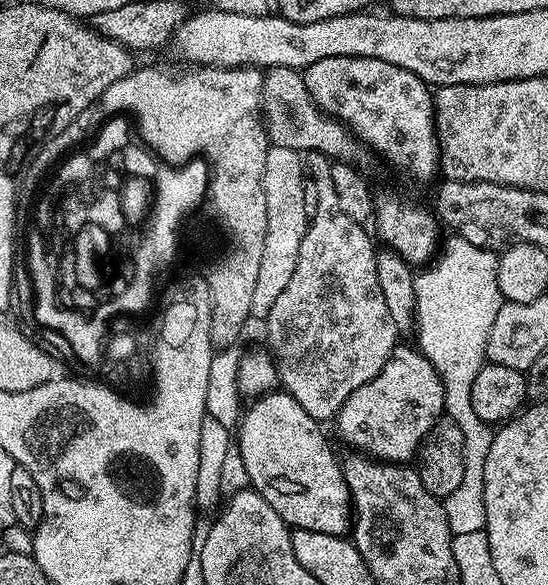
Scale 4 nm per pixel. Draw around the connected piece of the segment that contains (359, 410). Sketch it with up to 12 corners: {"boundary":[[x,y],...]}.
{"boundary":[[399,342],[333,425],[348,449],[416,459],[444,415],[433,362]]}

